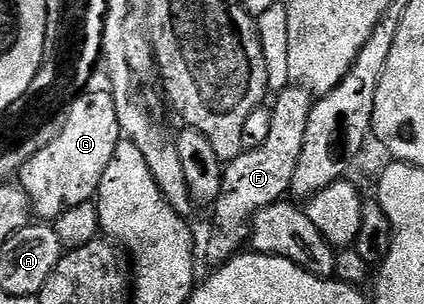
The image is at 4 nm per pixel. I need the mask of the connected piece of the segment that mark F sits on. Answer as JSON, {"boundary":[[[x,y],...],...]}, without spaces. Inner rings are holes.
{"boundary":[[[288,87],[278,92],[277,102],[271,105],[271,135],[263,147],[246,149],[225,165],[223,192],[212,206],[213,234],[205,245],[205,257],[210,266],[220,267],[246,248],[251,237],[253,217],[275,202],[282,200],[292,190],[299,155],[307,139],[307,121],[315,104],[314,94],[300,87]]]}

